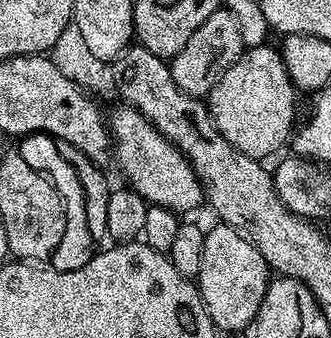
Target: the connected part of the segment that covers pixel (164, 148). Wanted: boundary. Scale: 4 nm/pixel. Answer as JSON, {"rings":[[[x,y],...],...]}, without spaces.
{"rings":[[[119,105],[115,112],[110,112],[109,130],[113,140],[113,159],[119,162],[124,177],[128,179],[124,180],[131,190],[138,193],[146,203],[184,213],[204,202],[203,187],[187,158],[138,109]]]}

